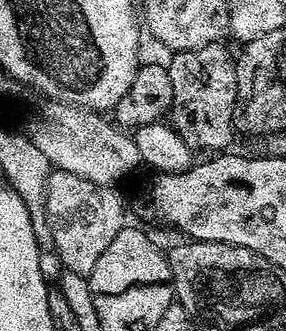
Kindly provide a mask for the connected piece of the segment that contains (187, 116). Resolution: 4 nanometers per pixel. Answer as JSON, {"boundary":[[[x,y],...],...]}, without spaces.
{"boundary":[[[223,43],[205,48],[176,52],[168,66],[170,86],[174,86],[174,98],[170,109],[170,123],[182,142],[193,150],[216,154],[227,149],[234,137],[232,115],[238,98],[238,74],[233,53],[224,49]]]}

